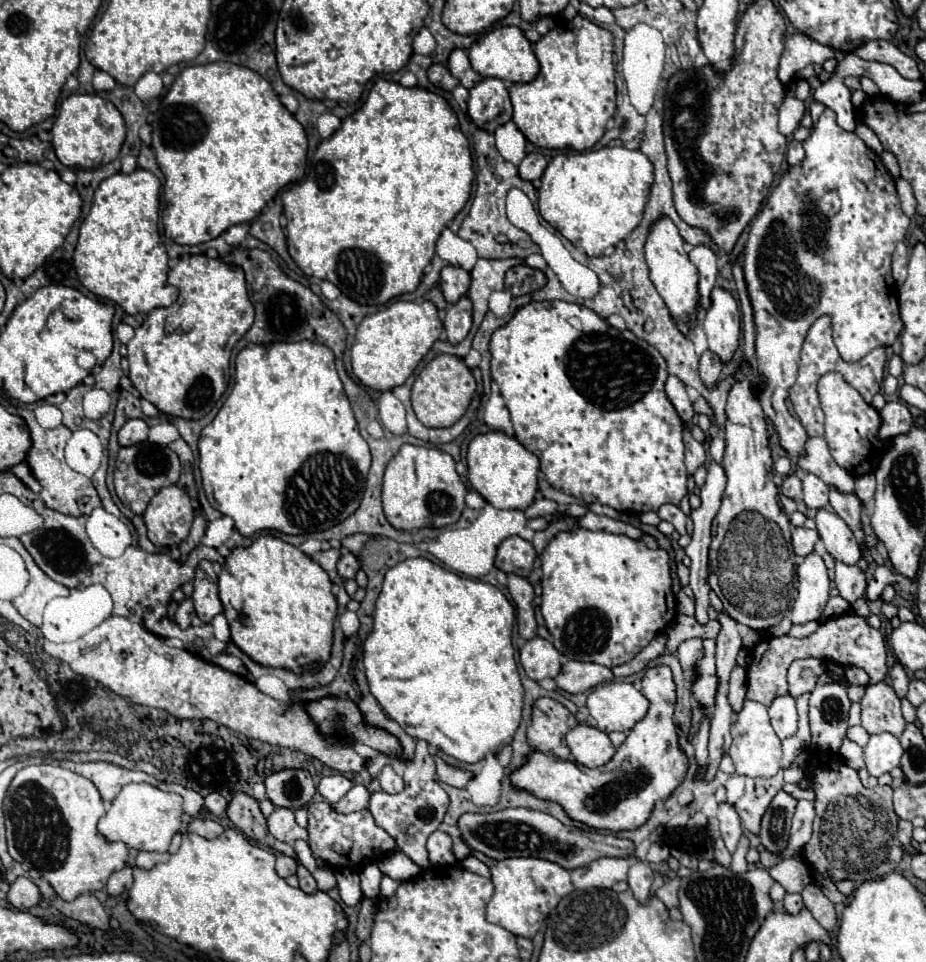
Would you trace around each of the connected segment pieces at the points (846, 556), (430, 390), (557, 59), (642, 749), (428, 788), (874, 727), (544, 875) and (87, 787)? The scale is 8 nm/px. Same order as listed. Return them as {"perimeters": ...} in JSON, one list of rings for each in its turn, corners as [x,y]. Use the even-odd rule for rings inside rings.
{"perimeters":[[[[820,509],[816,515],[816,529],[826,545],[826,551],[844,565],[856,565],[862,557],[862,551],[854,539],[850,527],[834,513]]],[[[438,355],[414,379],[412,409],[418,421],[426,427],[450,427],[464,415],[472,401],[474,391],[476,381],[466,363],[456,355]]],[[[576,15],[568,23],[556,25],[534,43],[534,55],[540,63],[540,73],[530,83],[514,83],[510,87],[510,101],[514,107],[512,121],[536,147],[572,151],[594,147],[616,111],[612,33]]],[[[660,665],[648,669],[642,677],[642,695],[650,701],[646,717],[632,727],[626,741],[606,765],[588,769],[554,755],[530,751],[526,763],[510,773],[512,787],[562,805],[570,819],[580,821],[590,829],[626,831],[642,827],[654,805],[668,799],[688,771],[688,757],[680,749],[676,725],[672,721],[676,685],[670,667]]],[[[416,741],[416,755],[412,761],[408,761],[408,767],[404,771],[404,791],[396,795],[388,795],[384,791],[374,791],[370,795],[368,811],[372,813],[376,825],[380,825],[398,845],[398,849],[410,857],[420,869],[430,867],[428,861],[428,851],[426,851],[426,839],[430,833],[438,829],[438,825],[444,819],[444,813],[448,809],[448,795],[446,791],[434,781],[436,765],[434,757],[428,753],[428,743],[426,741]]],[[[886,681],[868,685],[866,695],[860,701],[860,707],[862,707],[862,727],[868,733],[888,731],[894,737],[902,735],[906,721],[900,713],[900,699]]],[[[536,857],[502,859],[490,867],[490,875],[494,883],[494,895],[486,907],[486,919],[504,927],[512,935],[528,939],[538,933],[542,921],[560,903],[560,899],[574,889],[568,869]]],[[[50,763],[42,765],[28,765],[16,773],[12,779],[6,799],[4,799],[4,817],[6,817],[6,841],[8,853],[22,865],[30,865],[54,887],[54,891],[64,901],[74,901],[78,895],[90,891],[104,889],[108,877],[122,869],[128,859],[128,847],[120,841],[108,841],[104,835],[98,833],[96,823],[106,813],[100,793],[92,781],[86,777],[56,767]]]]}

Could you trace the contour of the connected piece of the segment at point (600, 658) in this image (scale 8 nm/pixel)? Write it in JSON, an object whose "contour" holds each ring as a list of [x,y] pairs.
{"contour":[[[576,527],[574,531],[562,531],[558,533],[544,549],[540,555],[542,561],[542,605],[540,611],[544,615],[546,627],[550,635],[554,637],[554,647],[568,659],[574,661],[588,661],[588,663],[598,663],[604,667],[616,667],[622,663],[628,663],[634,659],[662,629],[666,629],[674,619],[676,619],[676,599],[672,595],[672,579],[670,579],[670,567],[668,567],[668,553],[664,549],[648,549],[642,541],[634,541],[626,535],[614,535],[606,531],[588,531],[582,527]]]}

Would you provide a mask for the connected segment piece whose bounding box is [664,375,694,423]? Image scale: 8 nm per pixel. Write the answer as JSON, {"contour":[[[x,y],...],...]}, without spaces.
{"contour":[[[670,375],[668,381],[666,381],[666,387],[664,387],[664,389],[666,389],[666,395],[668,395],[670,403],[672,403],[674,409],[678,411],[680,419],[682,419],[684,423],[690,423],[692,417],[694,417],[694,409],[692,409],[692,401],[690,401],[688,395],[686,395],[684,383],[682,383],[678,377]]]}

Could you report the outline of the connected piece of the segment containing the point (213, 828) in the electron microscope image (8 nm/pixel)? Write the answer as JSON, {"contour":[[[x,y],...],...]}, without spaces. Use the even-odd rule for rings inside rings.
{"contour":[[[192,819],[188,825],[188,833],[196,833],[204,839],[214,839],[220,833],[224,833],[224,827],[212,819]]]}

